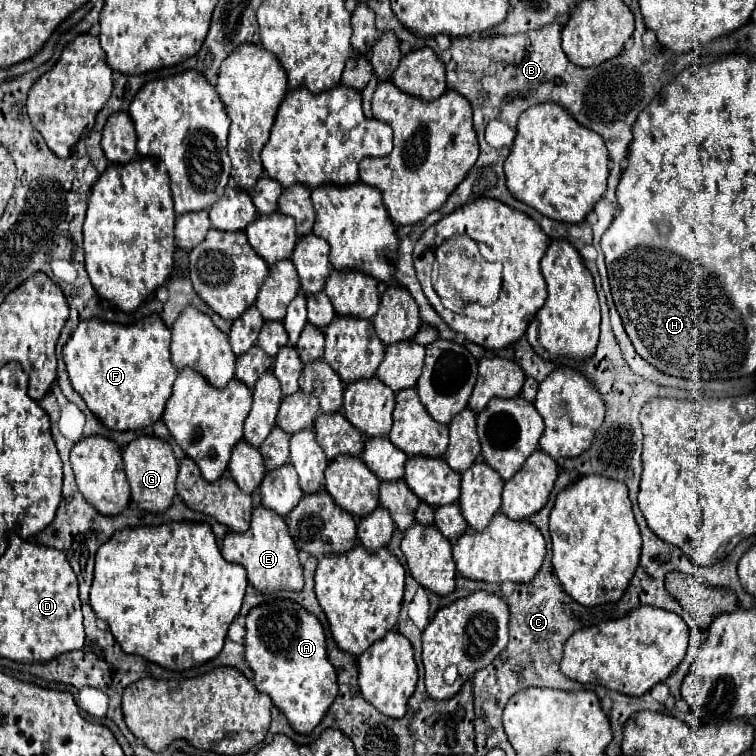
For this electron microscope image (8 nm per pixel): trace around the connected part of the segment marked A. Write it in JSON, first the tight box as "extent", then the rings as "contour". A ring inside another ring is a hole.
{"extent":[245,599,337,733],"contour":[[[275,599],[253,607],[245,617],[245,629],[245,661],[253,671],[255,687],[271,697],[297,733],[311,733],[337,697],[337,673],[327,655],[321,621],[299,603]]]}

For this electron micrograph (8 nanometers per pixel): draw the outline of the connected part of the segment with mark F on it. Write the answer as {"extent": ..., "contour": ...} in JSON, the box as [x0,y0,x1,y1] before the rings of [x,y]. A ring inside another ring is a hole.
{"extent":[63,313,177,431],"contour":[[[157,313],[135,325],[85,319],[63,347],[63,361],[73,389],[83,397],[89,411],[115,431],[133,431],[161,419],[177,371],[169,355],[171,331]]]}

